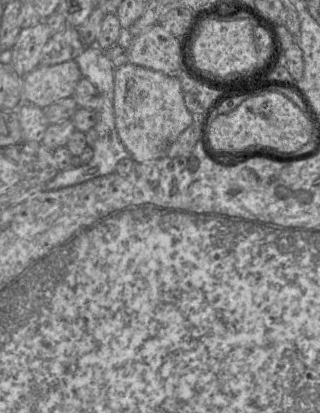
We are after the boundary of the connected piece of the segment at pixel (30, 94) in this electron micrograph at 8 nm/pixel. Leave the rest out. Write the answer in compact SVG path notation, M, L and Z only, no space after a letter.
M75 60L55 65L39 65L22 78L23 101L42 109L72 97L81 71Z

